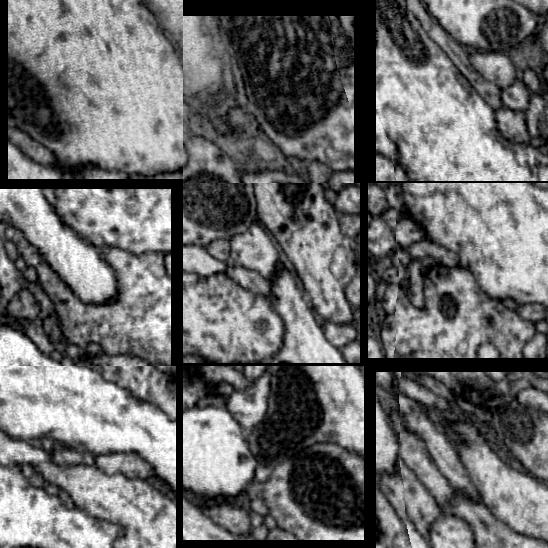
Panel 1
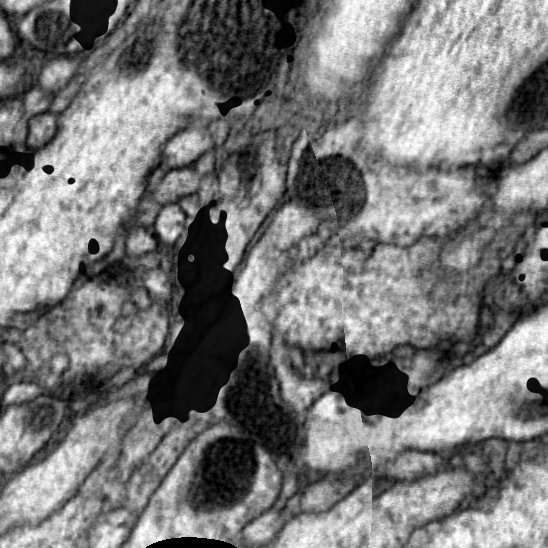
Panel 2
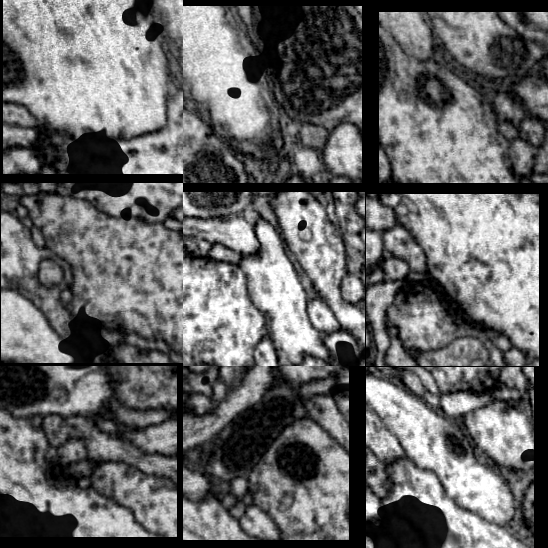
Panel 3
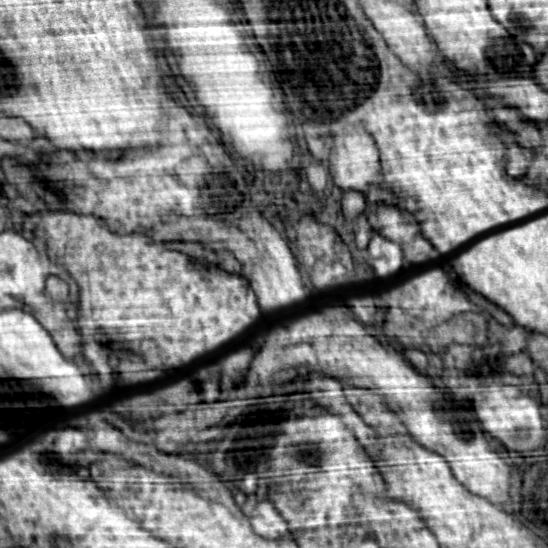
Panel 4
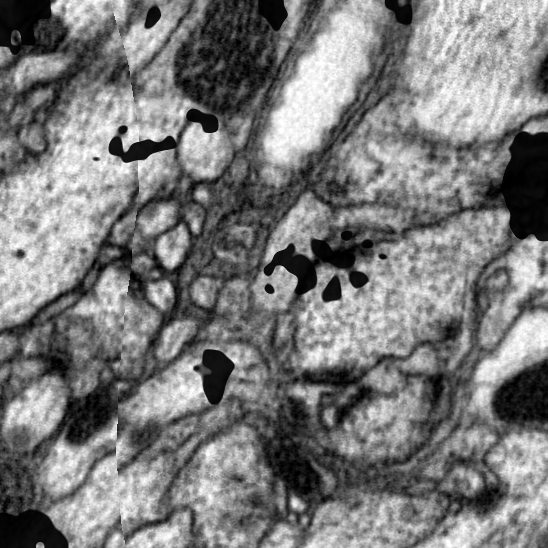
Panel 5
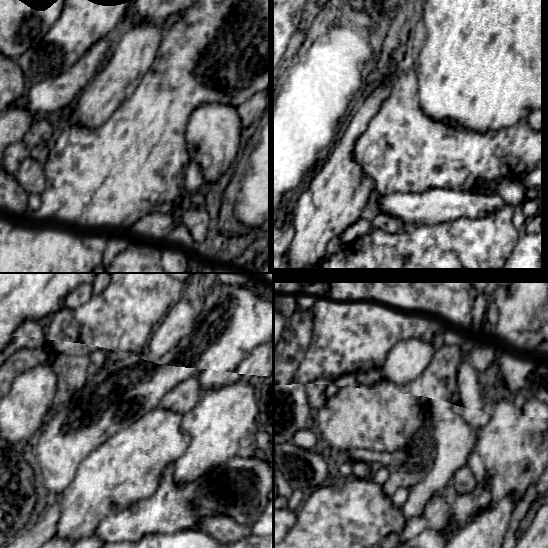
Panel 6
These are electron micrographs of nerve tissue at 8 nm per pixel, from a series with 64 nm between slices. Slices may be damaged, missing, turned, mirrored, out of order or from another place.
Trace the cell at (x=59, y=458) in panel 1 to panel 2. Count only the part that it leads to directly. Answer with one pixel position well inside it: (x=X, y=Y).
(x=474, y=464)

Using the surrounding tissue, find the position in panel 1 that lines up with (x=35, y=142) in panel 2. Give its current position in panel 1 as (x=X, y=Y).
(x=519, y=139)

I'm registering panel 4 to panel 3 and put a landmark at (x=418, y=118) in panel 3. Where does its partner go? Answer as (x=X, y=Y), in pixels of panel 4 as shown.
(x=411, y=121)

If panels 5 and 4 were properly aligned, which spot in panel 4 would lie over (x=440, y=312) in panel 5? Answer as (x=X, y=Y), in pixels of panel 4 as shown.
(x=115, y=320)

